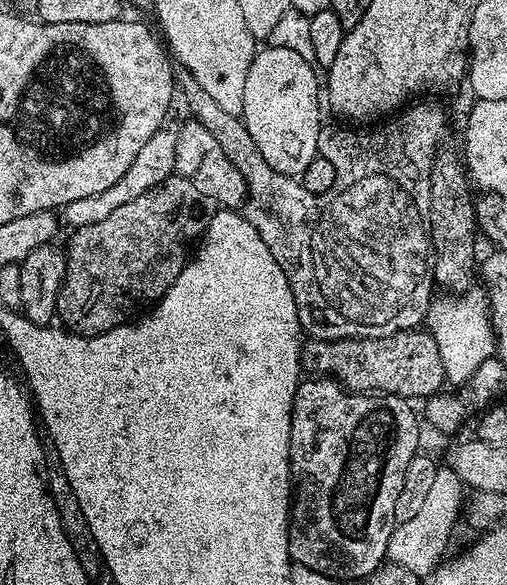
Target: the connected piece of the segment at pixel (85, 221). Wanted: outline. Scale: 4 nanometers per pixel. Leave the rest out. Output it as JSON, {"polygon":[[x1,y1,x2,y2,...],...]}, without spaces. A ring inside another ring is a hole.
{"polygon":[[164,126,159,129,145,146,141,146,141,151,137,153,137,158,129,165,129,170,113,182,113,186,108,186,106,190,101,190,101,194,89,194,89,198,77,198,76,202,64,205,61,210,62,221,70,225,71,228,81,226,93,226,93,222,102,222,104,218,109,218,113,210,120,206,125,206,125,202,133,202,145,194,145,190,153,190,161,182,165,182,175,172,175,137,176,133,169,130,170,127]]}

